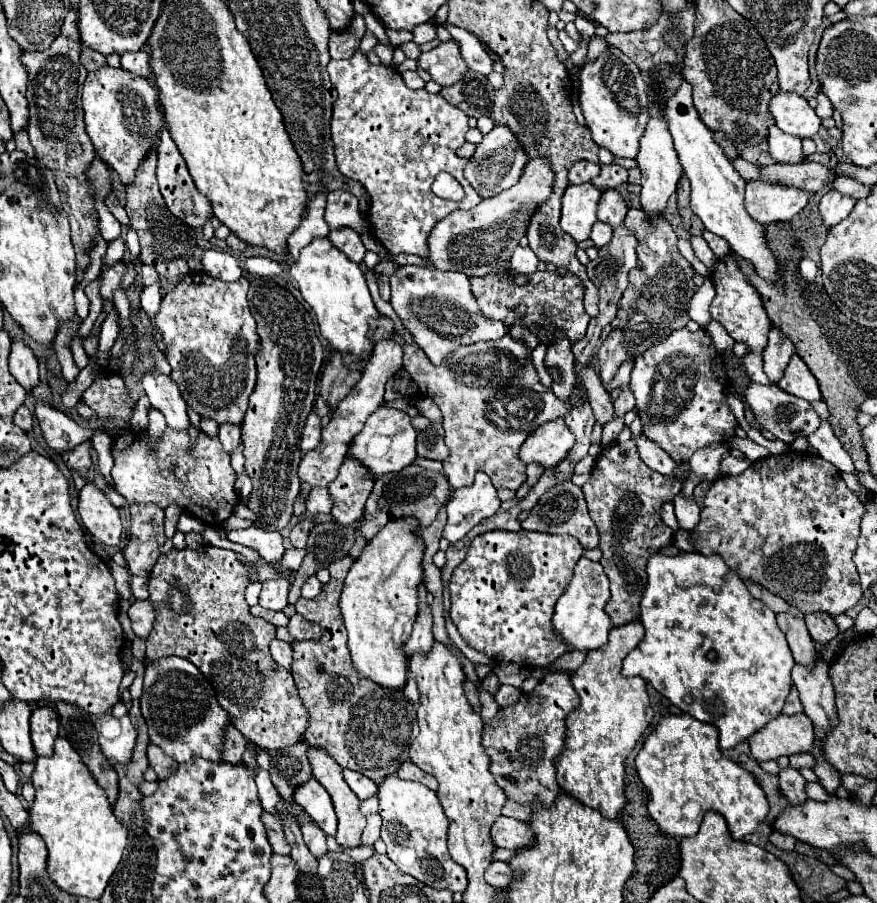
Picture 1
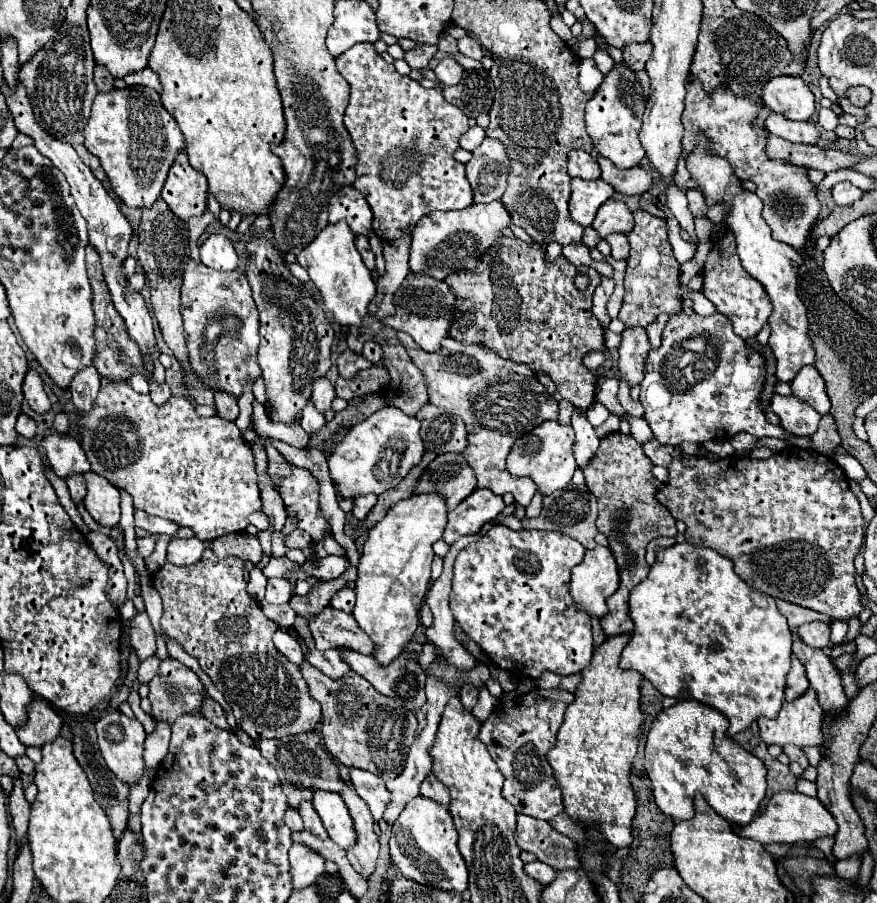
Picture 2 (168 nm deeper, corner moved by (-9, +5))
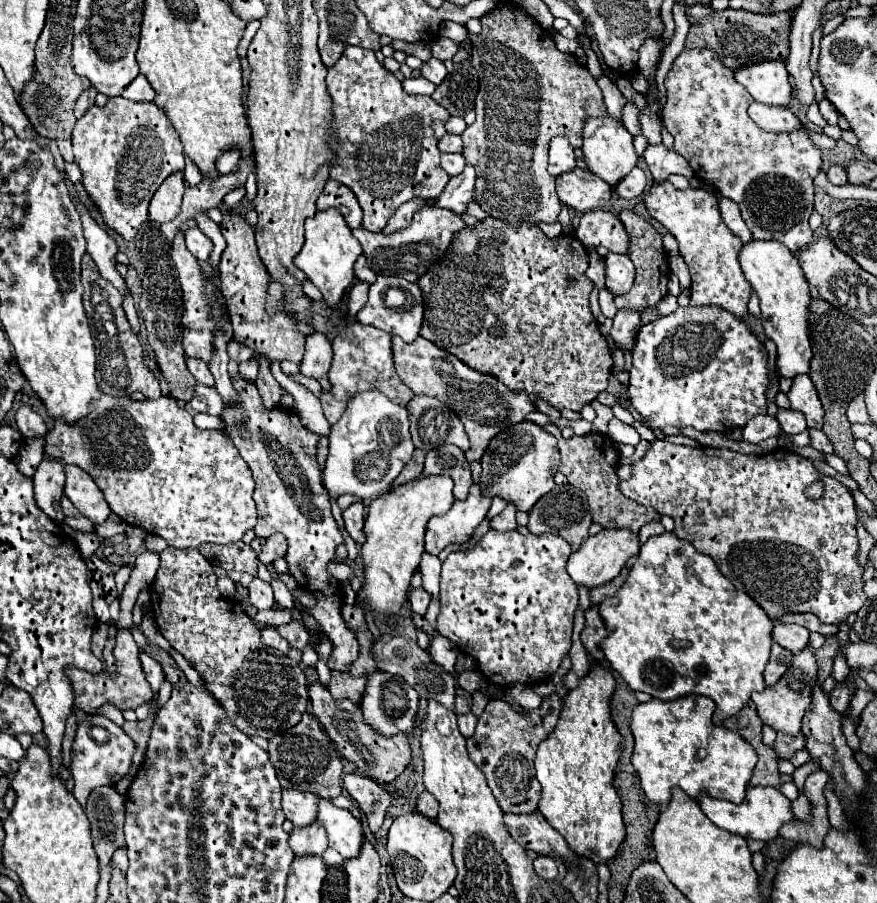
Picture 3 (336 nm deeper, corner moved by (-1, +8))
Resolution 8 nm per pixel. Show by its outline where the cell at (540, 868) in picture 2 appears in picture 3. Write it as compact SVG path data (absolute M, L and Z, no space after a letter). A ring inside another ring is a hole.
M539 856L535 862L535 870L539 872L539 876L547 878L547 880L555 880L557 878L557 864L553 858L547 858L547 856Z

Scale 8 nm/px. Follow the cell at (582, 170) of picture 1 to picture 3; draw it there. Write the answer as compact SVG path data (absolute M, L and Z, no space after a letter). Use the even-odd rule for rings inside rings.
M555 136L549 148L549 168L547 170L551 176L559 176L559 174L569 172L571 168L575 168L573 146L567 142L567 138Z

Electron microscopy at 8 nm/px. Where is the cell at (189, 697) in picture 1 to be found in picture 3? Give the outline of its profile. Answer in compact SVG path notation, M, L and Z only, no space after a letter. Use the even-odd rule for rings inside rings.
M141 652L141 668L143 668L143 672L147 676L147 682L151 684L153 692L157 692L159 686L161 686L161 682L165 680L165 674L163 674L161 664L155 662L153 658L149 658L145 652Z

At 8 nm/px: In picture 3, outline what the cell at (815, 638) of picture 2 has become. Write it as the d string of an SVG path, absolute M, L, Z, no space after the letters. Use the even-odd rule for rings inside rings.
M775 622L775 626L773 626L773 640L781 648L785 648L789 652L799 652L809 642L809 630L803 628L803 626L797 626L797 624Z

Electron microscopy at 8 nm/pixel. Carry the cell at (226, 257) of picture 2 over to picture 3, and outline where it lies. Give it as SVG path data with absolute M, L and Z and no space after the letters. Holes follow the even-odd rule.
M197 226L185 230L185 244L187 244L187 250L189 250L199 262L209 260L211 240L209 240Z

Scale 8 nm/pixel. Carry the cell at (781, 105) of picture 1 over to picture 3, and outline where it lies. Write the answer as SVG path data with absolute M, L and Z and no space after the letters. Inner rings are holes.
M779 60L743 66L735 70L733 76L757 102L769 106L789 106L789 102L793 100L789 74L785 70L785 64Z

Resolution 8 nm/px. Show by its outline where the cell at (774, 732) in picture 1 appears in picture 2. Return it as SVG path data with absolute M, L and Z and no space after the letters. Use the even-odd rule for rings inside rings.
M809 689L803 697L783 703L777 719L759 719L759 733L767 745L821 745L821 705L815 691Z

